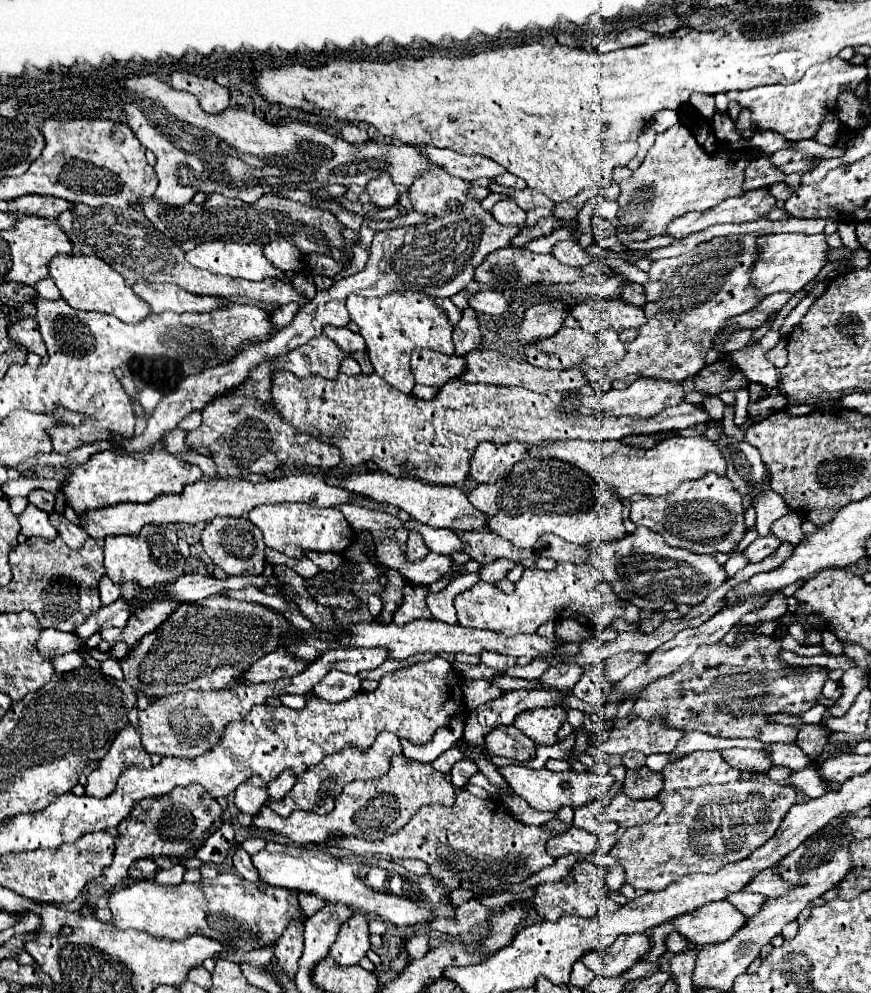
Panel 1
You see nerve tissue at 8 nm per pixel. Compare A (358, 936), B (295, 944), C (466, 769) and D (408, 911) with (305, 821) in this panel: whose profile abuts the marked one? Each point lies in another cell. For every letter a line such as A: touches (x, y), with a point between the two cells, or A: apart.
A: apart
B: apart
C: touches (452, 783)
D: touches (297, 844)

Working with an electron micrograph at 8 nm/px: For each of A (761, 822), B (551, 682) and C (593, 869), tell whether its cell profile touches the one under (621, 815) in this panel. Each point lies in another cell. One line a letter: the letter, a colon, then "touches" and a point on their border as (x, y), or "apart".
A: touches (649, 820)
B: apart
C: apart

